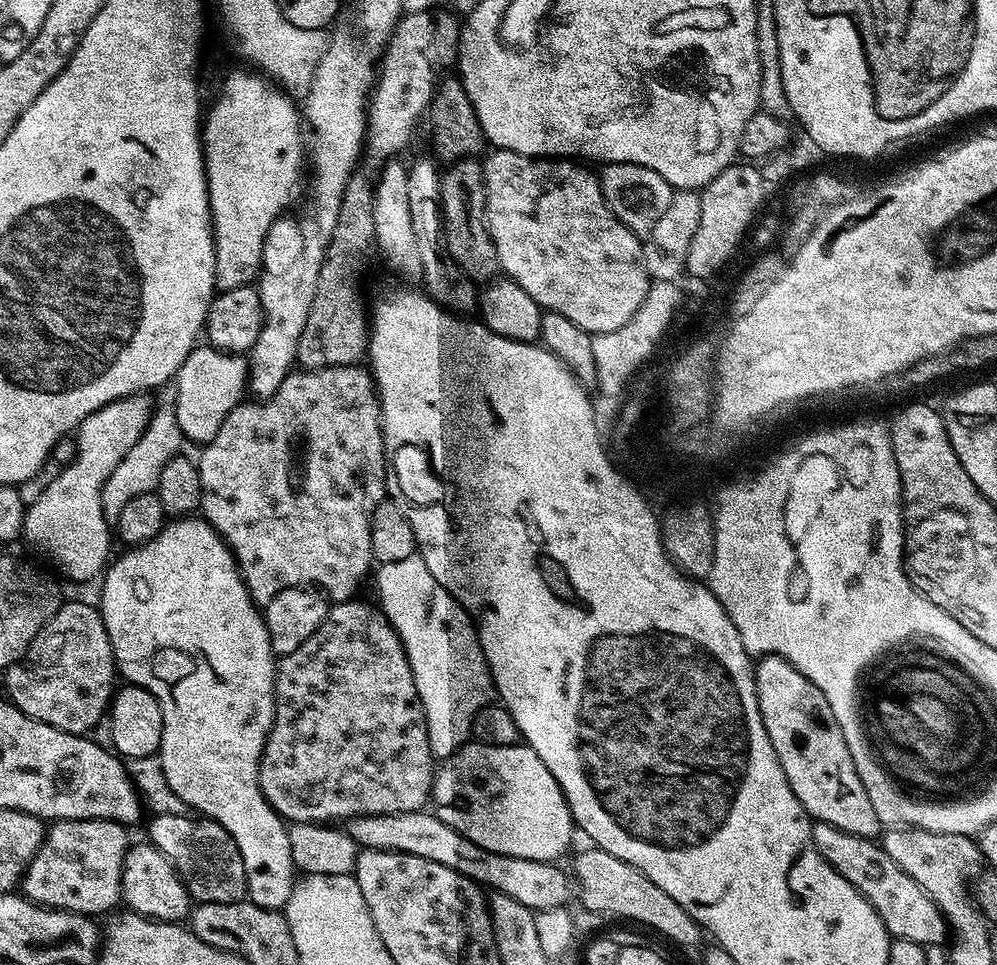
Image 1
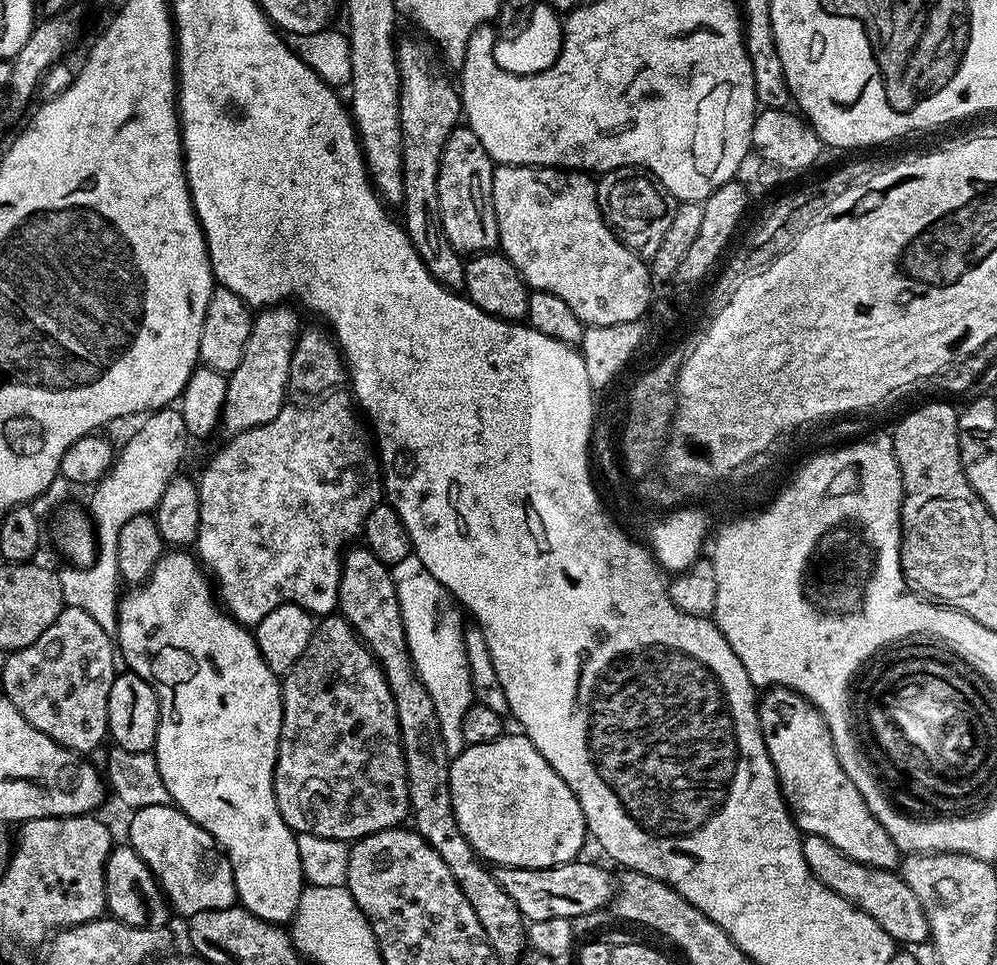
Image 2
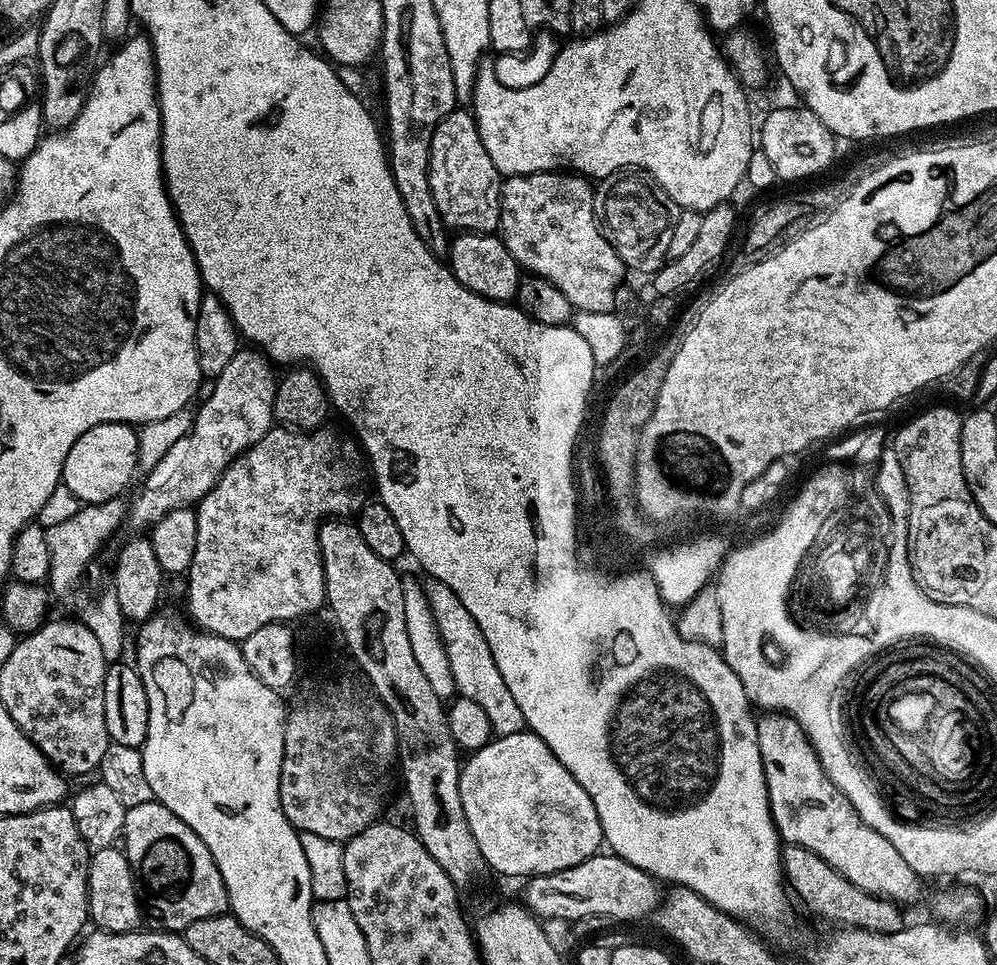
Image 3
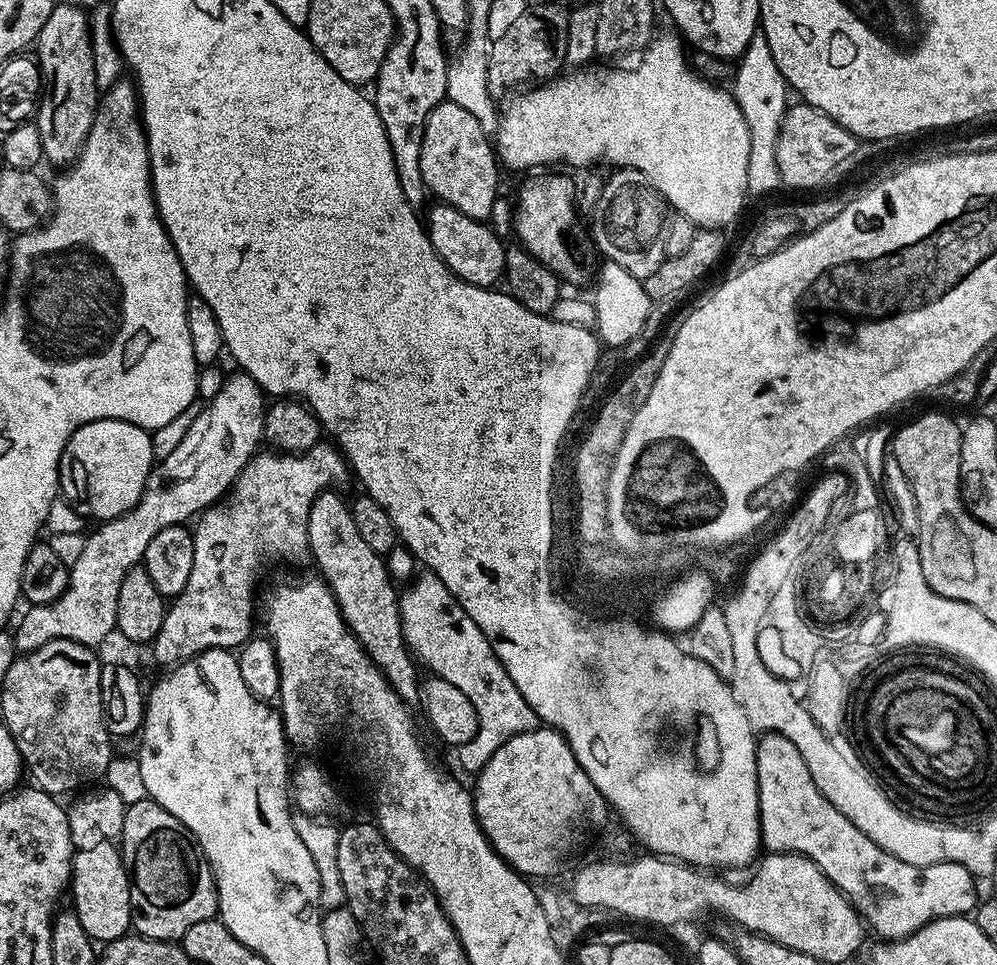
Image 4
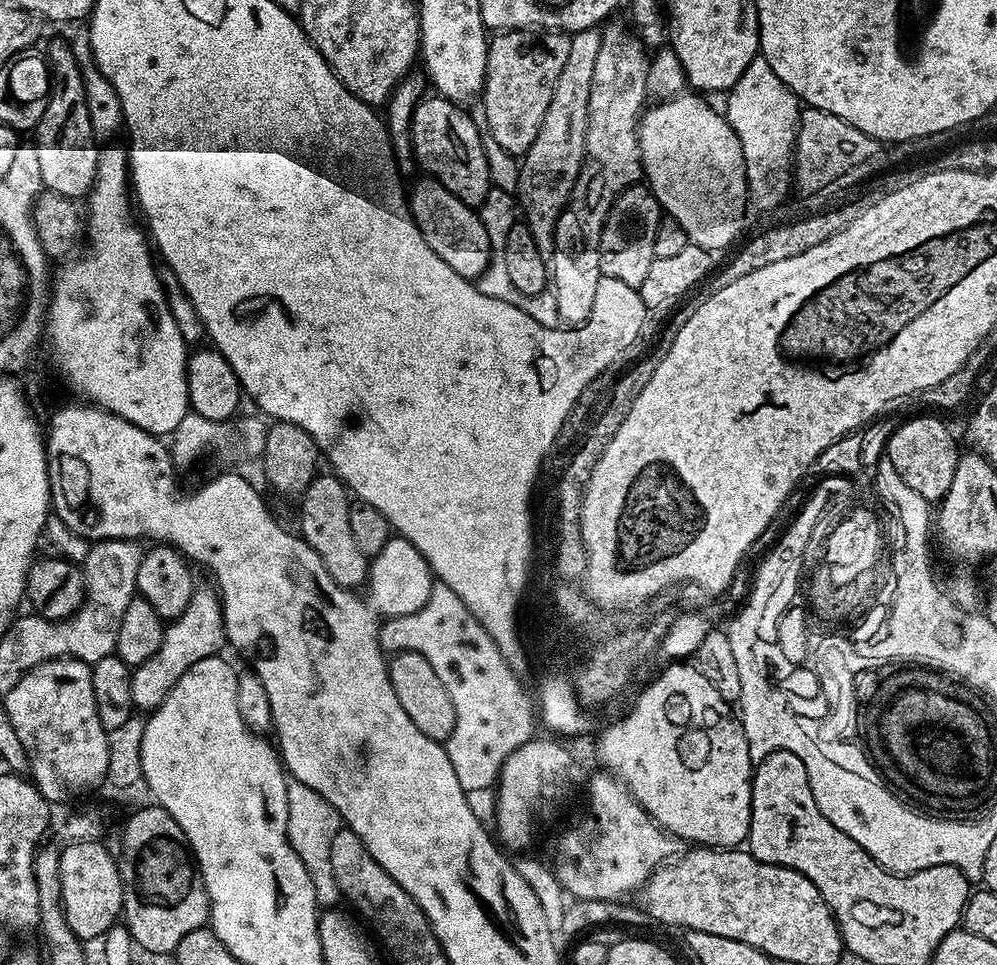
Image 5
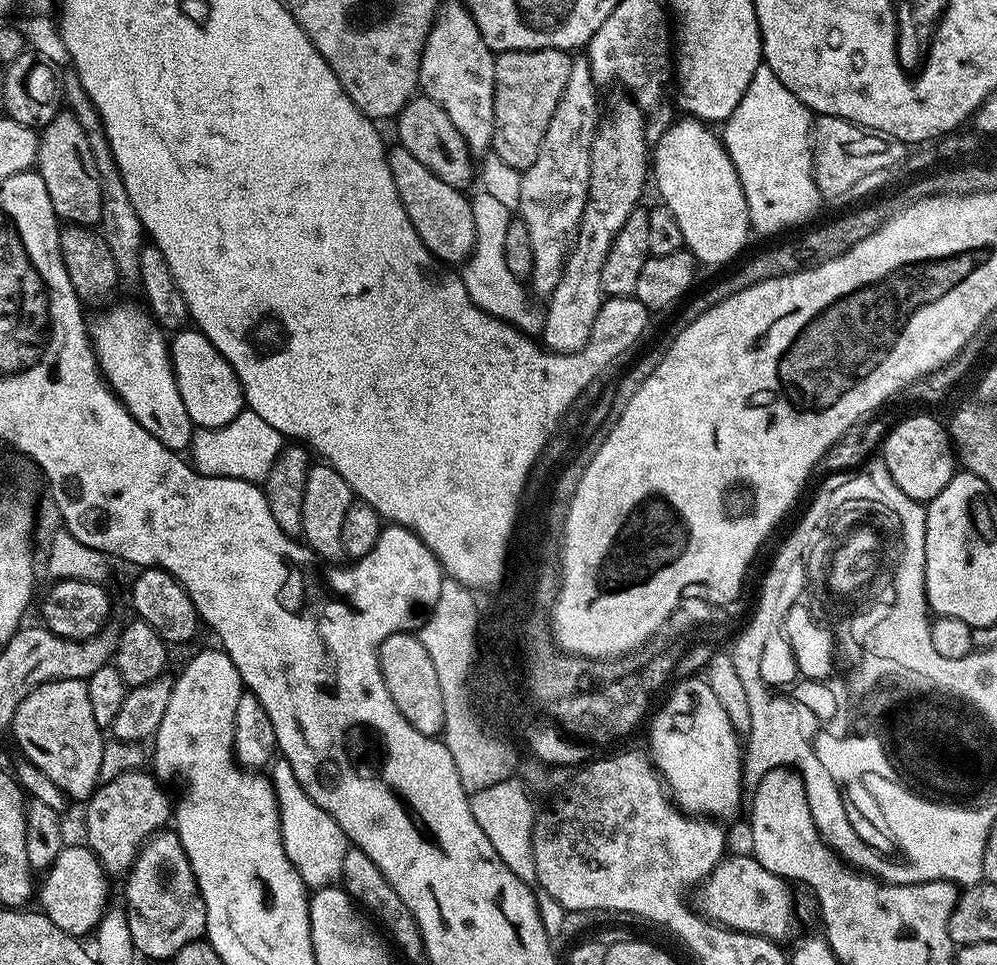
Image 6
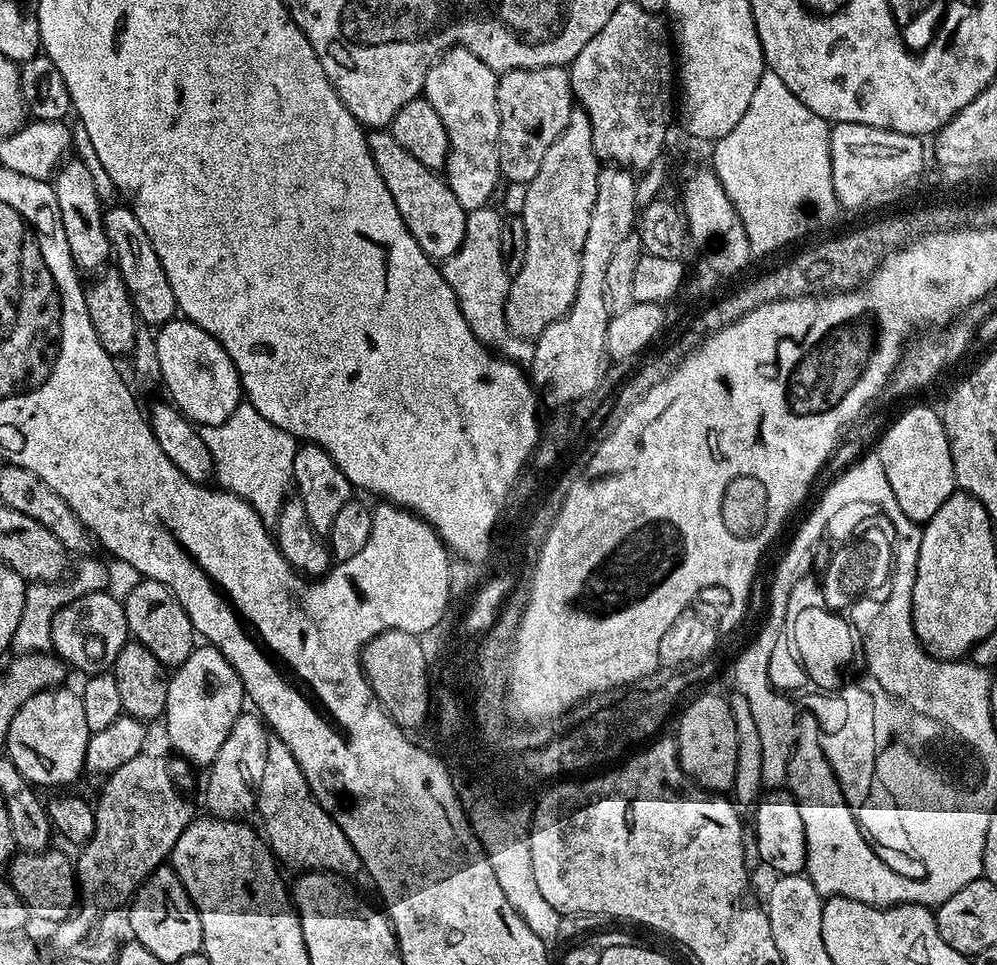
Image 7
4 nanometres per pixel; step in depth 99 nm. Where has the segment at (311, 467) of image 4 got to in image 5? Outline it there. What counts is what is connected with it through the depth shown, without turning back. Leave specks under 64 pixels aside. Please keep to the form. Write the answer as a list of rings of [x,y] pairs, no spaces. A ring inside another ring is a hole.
[[[198,586],[192,592],[190,606],[186,606],[179,618],[165,627],[162,646],[158,646],[157,653],[132,668],[130,698],[133,709],[144,714],[155,712],[158,706],[162,706],[162,702],[166,702],[178,678],[182,678],[182,674],[186,674],[194,662],[202,662],[202,658],[217,655],[225,644],[224,607],[220,605],[220,594],[215,587]]]

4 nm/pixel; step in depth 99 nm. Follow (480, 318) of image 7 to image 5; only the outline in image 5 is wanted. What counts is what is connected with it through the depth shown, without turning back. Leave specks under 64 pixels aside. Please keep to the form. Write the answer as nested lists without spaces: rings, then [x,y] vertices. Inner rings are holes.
[[[494,186],[486,194],[478,211],[482,226],[486,226],[486,234],[490,238],[493,254],[492,261],[488,263],[486,270],[474,282],[476,288],[488,292],[490,298],[498,298],[502,302],[510,302],[510,306],[518,306],[518,310],[526,310],[526,314],[530,314],[530,318],[534,318],[534,322],[542,322],[542,326],[550,326],[554,330],[559,329],[562,324],[560,311],[556,297],[552,295],[551,291],[546,290],[537,296],[522,294],[522,290],[514,290],[514,282],[510,282],[510,274],[506,270],[506,258],[503,254],[506,234],[510,234],[510,226],[514,226],[518,222],[518,201],[515,195]]]

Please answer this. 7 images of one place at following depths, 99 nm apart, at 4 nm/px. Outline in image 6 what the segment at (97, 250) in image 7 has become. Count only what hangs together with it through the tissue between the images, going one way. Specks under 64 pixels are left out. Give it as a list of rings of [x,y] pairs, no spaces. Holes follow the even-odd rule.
[[[61,110],[39,133],[40,145],[36,155],[35,171],[46,182],[46,194],[54,206],[57,217],[68,224],[96,226],[102,214],[102,186],[98,174],[98,162],[94,162],[94,150],[90,150],[90,138],[82,130],[82,122],[73,112]]]

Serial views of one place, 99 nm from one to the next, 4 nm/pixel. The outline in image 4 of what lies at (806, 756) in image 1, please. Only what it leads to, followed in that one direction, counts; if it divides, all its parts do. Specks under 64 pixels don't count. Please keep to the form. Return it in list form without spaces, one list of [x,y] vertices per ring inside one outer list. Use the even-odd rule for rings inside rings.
[[[777,732],[767,733],[766,738],[761,739],[758,744],[758,771],[760,774],[760,835],[766,838],[766,848],[768,852],[789,852],[792,848],[812,848],[812,860],[815,860],[816,865],[822,868],[827,876],[832,877],[836,889],[845,896],[848,901],[856,907],[857,912],[876,932],[881,932],[885,941],[900,940],[909,932],[917,932],[922,924],[929,924],[931,920],[938,916],[963,916],[969,910],[975,909],[978,903],[978,895],[976,896],[977,877],[969,874],[969,872],[960,868],[954,862],[942,862],[937,864],[935,868],[913,868],[910,862],[902,862],[897,860],[894,854],[890,854],[887,850],[882,850],[879,844],[872,843],[869,836],[864,836],[862,830],[858,830],[854,826],[854,822],[849,824],[836,824],[841,817],[840,813],[826,803],[823,796],[819,795],[814,786],[814,782],[808,779],[808,767],[806,766],[806,758],[800,756],[798,749],[792,747],[789,740],[785,740],[782,734]]]

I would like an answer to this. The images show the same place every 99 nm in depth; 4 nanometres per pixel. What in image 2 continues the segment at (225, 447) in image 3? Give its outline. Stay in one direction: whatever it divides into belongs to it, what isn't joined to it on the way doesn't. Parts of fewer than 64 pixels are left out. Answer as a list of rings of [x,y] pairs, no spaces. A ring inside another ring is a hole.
[[[269,306],[255,313],[250,338],[246,338],[246,346],[242,350],[242,362],[238,362],[238,370],[227,377],[224,408],[220,412],[219,423],[228,434],[245,432],[270,422],[270,418],[278,418],[286,406],[284,395],[290,392],[290,358],[302,328],[302,323],[296,317],[297,309],[288,307],[292,306]]]

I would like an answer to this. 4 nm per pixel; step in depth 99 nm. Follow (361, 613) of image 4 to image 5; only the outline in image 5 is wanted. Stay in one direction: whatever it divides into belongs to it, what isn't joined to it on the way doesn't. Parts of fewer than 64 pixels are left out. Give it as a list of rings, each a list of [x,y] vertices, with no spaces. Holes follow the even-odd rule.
[[[317,474],[310,482],[304,495],[299,497],[300,504],[300,528],[299,535],[322,558],[322,566],[338,582],[338,586],[349,590],[356,590],[367,581],[370,567],[369,557],[358,550],[350,531],[350,493],[348,487],[340,481],[335,474]]]

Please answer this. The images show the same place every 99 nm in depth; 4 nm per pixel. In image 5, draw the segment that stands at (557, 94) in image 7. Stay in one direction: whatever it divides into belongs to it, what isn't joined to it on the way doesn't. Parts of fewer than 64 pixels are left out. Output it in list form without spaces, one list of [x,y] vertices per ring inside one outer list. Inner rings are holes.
[[[514,28],[489,39],[482,93],[484,124],[494,134],[494,142],[511,156],[523,157],[534,138],[538,138],[542,118],[546,118],[546,106],[552,101],[554,82],[558,82],[558,74],[562,74],[569,55],[567,32]]]

